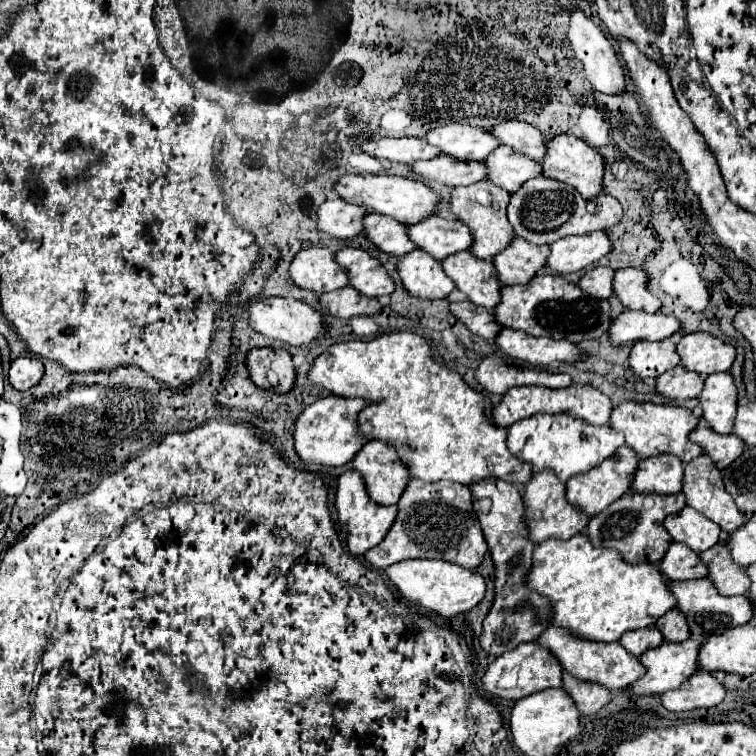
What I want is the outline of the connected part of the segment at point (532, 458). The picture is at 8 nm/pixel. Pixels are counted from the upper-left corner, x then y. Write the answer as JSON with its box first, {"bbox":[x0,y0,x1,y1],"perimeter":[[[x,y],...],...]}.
{"bbox":[507,414,625,482],"perimeter":[[[535,414],[527,420],[515,422],[507,430],[507,448],[513,456],[533,464],[533,474],[541,470],[553,470],[561,482],[599,466],[623,444],[625,438],[621,432],[615,432],[609,426],[591,426],[585,420],[569,414]]]}

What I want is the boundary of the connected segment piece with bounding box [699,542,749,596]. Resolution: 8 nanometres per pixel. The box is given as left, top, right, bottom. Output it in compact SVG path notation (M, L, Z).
M717 542L709 550L701 552L699 556L701 556L701 562L709 568L707 578L711 578L719 594L739 596L749 590L749 578L745 570L731 560L731 554L723 542Z

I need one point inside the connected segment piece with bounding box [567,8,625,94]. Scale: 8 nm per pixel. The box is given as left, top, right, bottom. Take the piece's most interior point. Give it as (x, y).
(602, 68)

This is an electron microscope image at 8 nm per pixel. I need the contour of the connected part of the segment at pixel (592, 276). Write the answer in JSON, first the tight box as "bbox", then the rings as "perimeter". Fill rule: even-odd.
{"bbox":[577,266,613,298],"perimeter":[[[597,266],[597,268],[591,268],[589,272],[585,272],[585,276],[577,282],[577,286],[589,296],[609,298],[613,294],[611,282],[613,282],[613,270],[605,268],[605,266]]]}

